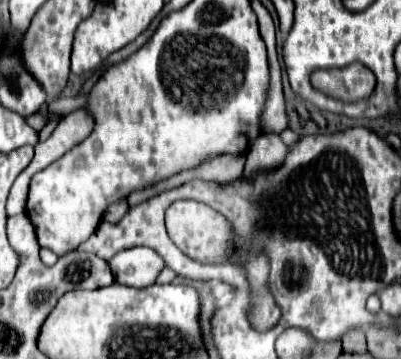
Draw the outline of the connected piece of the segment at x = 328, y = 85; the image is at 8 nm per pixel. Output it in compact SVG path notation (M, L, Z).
M361 63L347 65L343 69L317 69L311 75L311 85L321 93L339 101L367 99L375 89L375 75Z

